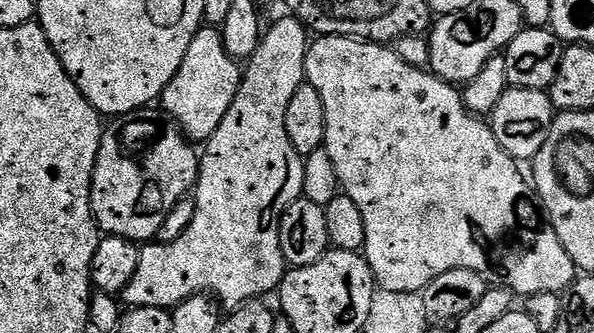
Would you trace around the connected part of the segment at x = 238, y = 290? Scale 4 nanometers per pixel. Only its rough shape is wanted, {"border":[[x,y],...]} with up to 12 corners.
{"border":[[309,29],[261,35],[203,145],[192,221],[122,300],[225,309],[279,289],[304,190],[286,106]]}

